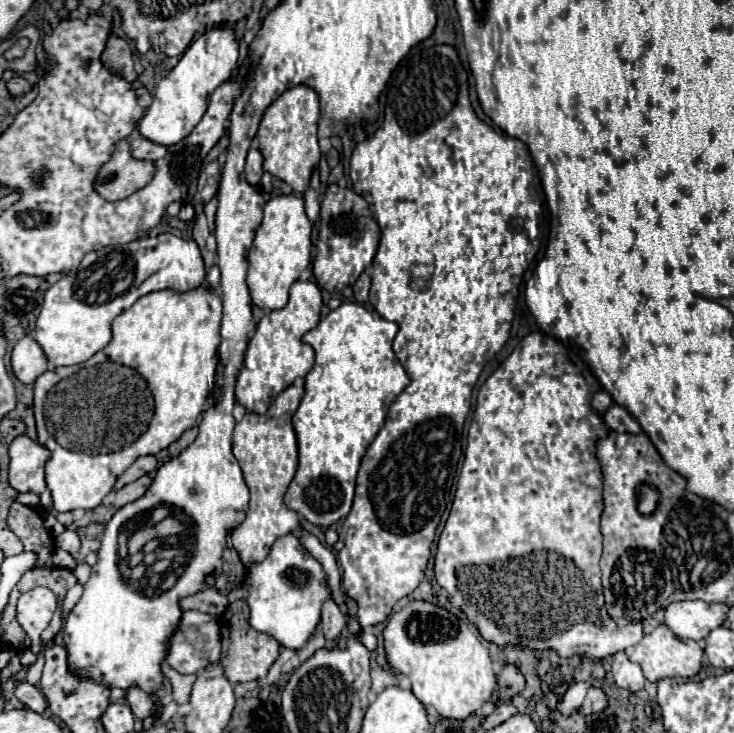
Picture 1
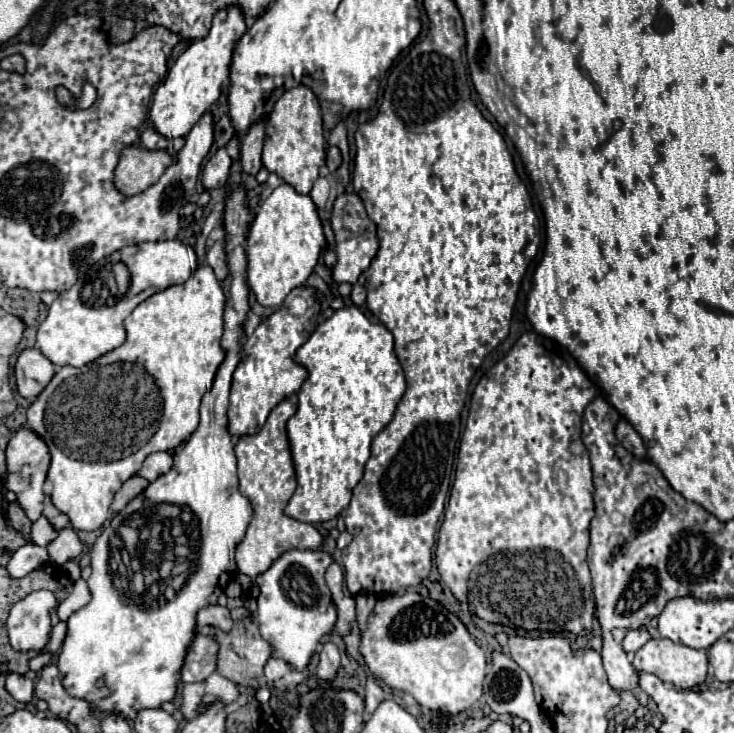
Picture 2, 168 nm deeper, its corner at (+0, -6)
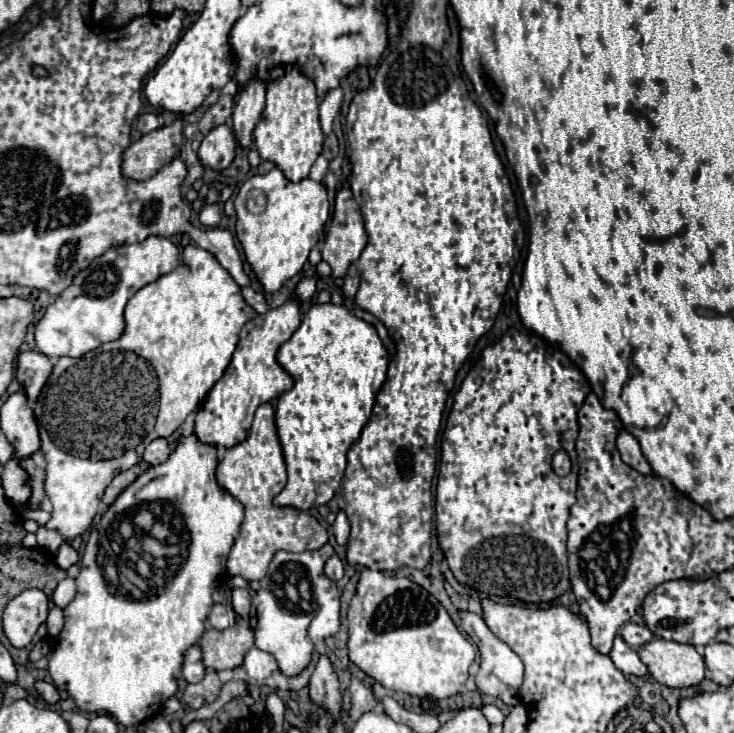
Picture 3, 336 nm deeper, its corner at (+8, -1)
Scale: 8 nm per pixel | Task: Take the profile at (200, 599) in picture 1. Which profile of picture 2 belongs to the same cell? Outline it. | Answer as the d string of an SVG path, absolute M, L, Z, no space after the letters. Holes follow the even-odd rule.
M208 606L208 608L198 612L198 624L200 626L210 624L210 626L216 626L224 632L230 632L232 616L230 616L230 610L224 608L224 606Z

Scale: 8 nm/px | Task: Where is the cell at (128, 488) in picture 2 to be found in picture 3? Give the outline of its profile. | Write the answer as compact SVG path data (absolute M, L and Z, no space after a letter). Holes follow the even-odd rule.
M140 461L140 463L136 463L134 467L130 467L128 471L122 471L122 473L118 473L114 479L112 479L112 483L106 487L106 491L104 491L104 497L102 497L102 501L106 503L106 505L112 505L114 503L114 499L140 475L140 473L144 473L146 469L148 469L150 465L146 463L146 461Z

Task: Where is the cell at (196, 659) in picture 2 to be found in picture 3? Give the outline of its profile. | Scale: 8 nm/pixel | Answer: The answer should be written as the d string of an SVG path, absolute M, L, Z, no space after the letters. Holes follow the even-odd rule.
M192 645L184 655L182 677L188 683L198 683L204 677L204 663L202 663L202 649L200 645Z

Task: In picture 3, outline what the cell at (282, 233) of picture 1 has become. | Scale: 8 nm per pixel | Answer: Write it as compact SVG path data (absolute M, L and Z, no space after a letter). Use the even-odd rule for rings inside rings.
M278 167L266 175L250 177L240 187L234 207L238 215L236 237L242 243L246 261L266 293L276 293L286 279L300 273L330 215L322 183L316 183L310 177L300 183L292 183Z

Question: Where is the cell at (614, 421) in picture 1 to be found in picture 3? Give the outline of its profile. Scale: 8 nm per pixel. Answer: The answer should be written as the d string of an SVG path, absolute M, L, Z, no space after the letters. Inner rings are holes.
M626 429L620 431L616 445L618 445L618 451L620 451L624 463L628 463L630 467L634 467L636 471L640 471L640 473L644 473L644 475L650 475L650 473L652 473L648 461L644 459L644 455L642 455L642 451L640 451L638 441L636 441Z

